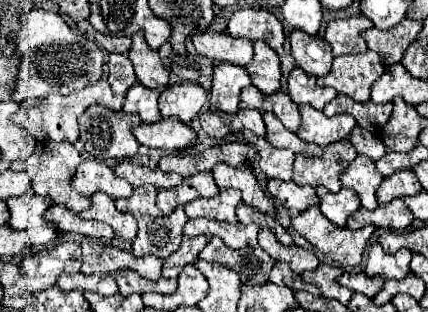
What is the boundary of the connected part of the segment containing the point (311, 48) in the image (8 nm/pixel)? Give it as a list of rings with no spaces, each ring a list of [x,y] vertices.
[[[293,31],[289,35],[289,41],[291,41],[291,53],[295,57],[295,63],[303,71],[307,71],[315,77],[323,77],[325,73],[331,71],[333,55],[331,55],[331,47],[325,39],[309,37],[303,31]]]

